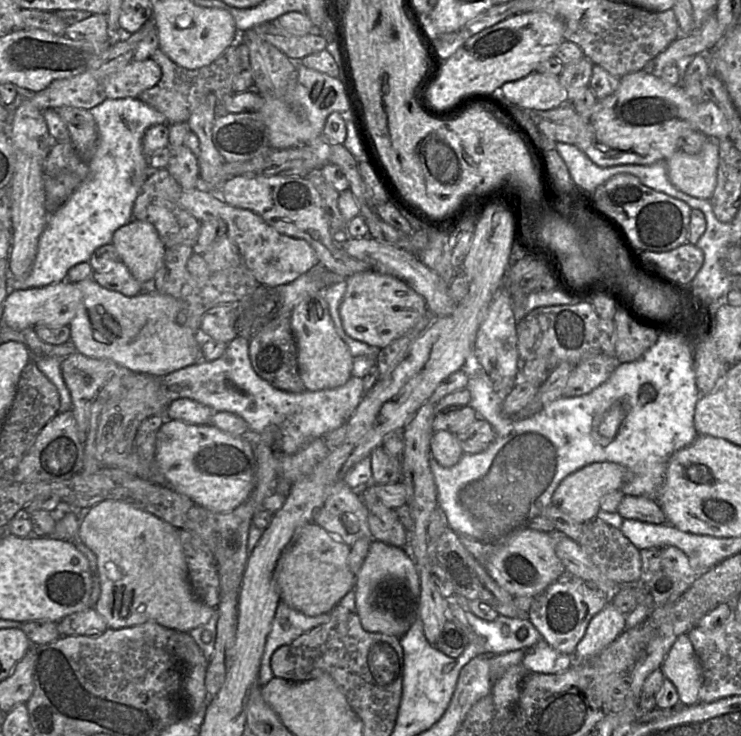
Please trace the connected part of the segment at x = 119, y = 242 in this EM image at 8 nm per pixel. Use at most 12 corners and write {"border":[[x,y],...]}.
{"border":[[132,219],[111,244],[118,260],[152,288],[165,246],[153,224]]}

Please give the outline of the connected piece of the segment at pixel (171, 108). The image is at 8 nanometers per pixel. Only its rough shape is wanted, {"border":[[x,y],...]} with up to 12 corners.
{"border":[[237,46],[198,69],[151,55],[161,78],[137,99],[170,124],[187,122],[212,92],[220,106],[234,94]]}

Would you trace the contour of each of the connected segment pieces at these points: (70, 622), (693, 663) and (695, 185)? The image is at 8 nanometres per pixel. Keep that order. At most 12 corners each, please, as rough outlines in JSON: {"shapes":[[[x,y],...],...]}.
{"shapes":[[[94,606],[58,622],[61,636],[97,636],[108,628]],[[688,633],[680,634],[661,669],[680,703],[699,702],[702,668]],[[717,141],[666,160],[669,181],[709,200],[716,186]]]}

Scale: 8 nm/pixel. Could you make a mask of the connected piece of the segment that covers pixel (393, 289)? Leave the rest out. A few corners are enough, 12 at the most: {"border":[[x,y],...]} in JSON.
{"border":[[355,273],[339,314],[355,340],[383,349],[428,314],[397,277]]}

